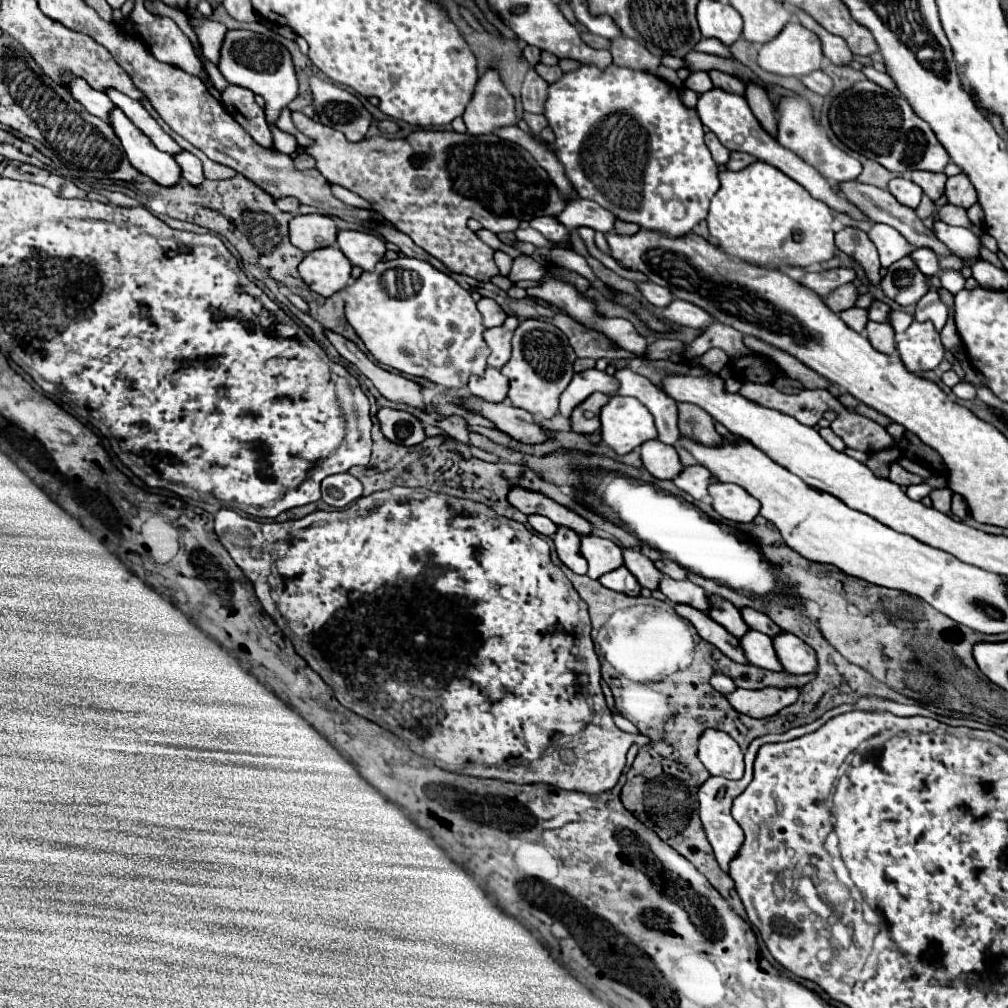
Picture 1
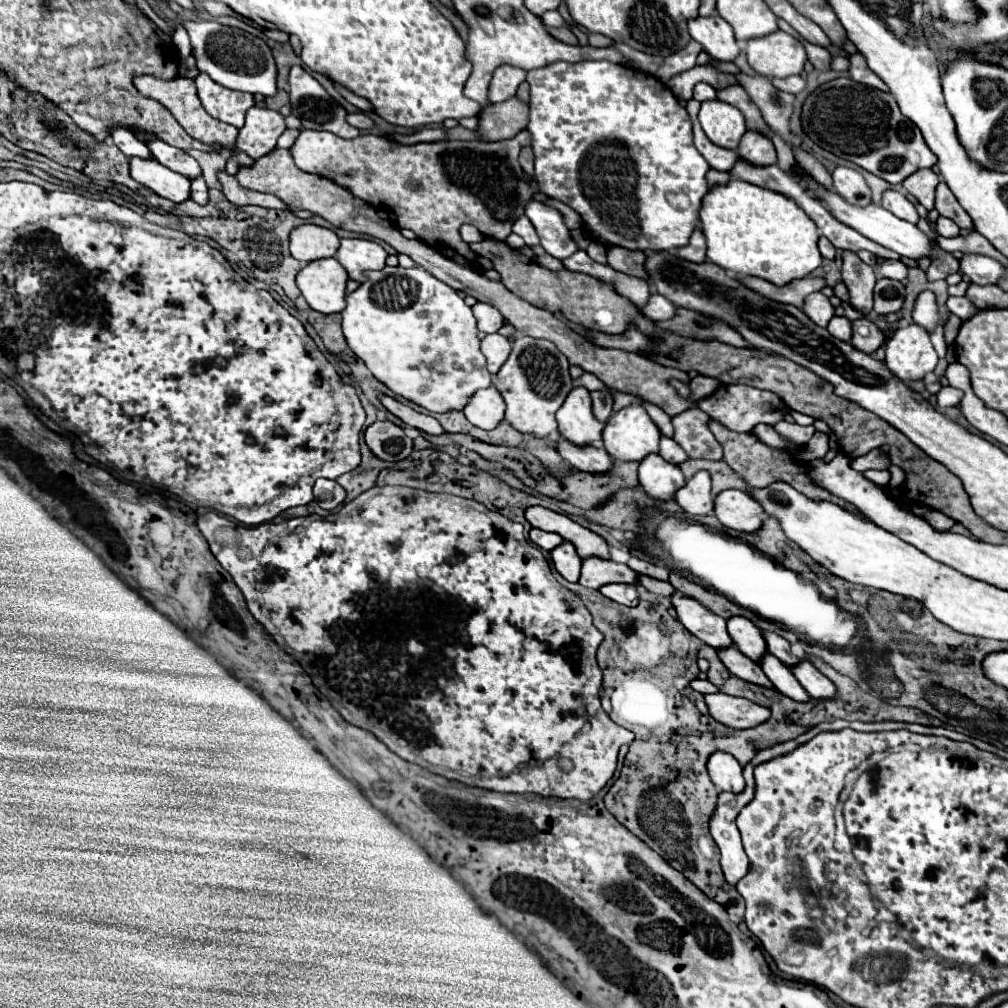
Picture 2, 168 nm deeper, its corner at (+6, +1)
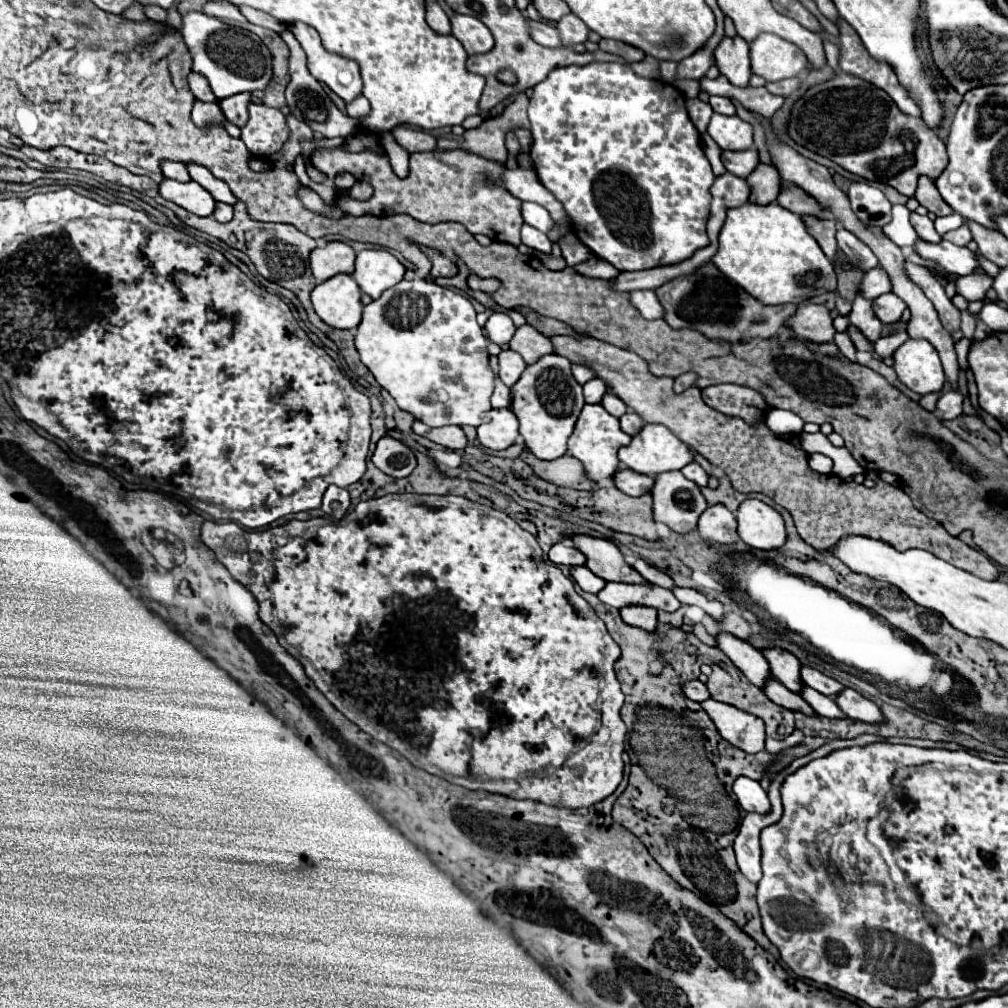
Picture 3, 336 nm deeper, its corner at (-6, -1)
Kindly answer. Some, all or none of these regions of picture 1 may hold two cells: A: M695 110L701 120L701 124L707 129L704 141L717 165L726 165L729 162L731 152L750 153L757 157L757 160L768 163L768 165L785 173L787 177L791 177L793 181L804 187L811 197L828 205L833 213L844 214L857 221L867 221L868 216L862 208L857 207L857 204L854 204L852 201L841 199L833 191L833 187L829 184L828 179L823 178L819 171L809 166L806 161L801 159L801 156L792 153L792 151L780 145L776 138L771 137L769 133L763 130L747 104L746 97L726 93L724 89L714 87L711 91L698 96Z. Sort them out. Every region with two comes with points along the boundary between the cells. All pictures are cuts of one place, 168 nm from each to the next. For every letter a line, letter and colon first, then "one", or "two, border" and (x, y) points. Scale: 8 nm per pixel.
A: two, border (707, 130), (709, 129), (723, 145), (732, 151)

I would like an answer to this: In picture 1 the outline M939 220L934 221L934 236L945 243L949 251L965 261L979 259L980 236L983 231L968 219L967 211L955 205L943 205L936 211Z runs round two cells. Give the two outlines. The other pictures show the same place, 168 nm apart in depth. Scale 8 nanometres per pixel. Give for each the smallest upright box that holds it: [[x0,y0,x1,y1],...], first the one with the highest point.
[[936,205,983,236],[934,220,981,261]]

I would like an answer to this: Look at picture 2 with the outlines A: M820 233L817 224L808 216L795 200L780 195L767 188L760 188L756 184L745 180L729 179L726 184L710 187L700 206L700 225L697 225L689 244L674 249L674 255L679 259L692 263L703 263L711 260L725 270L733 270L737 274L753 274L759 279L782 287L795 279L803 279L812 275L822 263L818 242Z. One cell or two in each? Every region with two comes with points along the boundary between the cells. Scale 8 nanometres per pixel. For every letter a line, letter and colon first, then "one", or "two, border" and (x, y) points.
A: two, border (700, 225), (705, 239), (706, 259)

